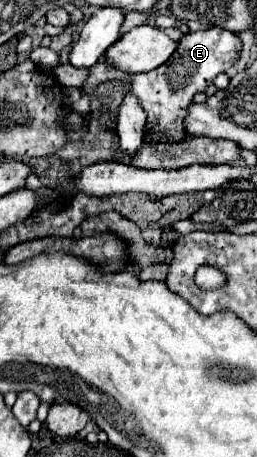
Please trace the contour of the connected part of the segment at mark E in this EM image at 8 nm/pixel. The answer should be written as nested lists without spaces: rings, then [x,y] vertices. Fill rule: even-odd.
[[[211,27],[187,33],[179,41],[177,51],[167,63],[163,63],[155,71],[137,73],[133,77],[133,83],[121,87],[121,91],[133,91],[133,95],[141,99],[141,105],[147,111],[147,123],[153,123],[153,127],[157,127],[157,123],[161,123],[161,127],[169,127],[169,135],[165,135],[165,139],[183,139],[185,133],[173,127],[173,119],[177,119],[177,115],[185,115],[195,93],[205,91],[219,73],[227,71],[233,63],[237,63],[239,51],[241,51],[239,35],[227,29]]]

